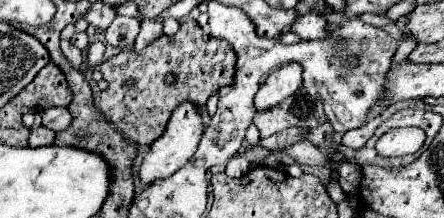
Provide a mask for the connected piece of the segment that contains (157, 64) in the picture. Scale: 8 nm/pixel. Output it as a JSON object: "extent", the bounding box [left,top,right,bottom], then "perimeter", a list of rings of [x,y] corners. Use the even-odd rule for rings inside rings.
{"extent":[99,21,235,145],"perimeter":[[[183,21],[175,35],[159,37],[157,41],[147,45],[143,53],[123,51],[99,65],[105,81],[109,83],[109,87],[101,91],[99,109],[119,133],[133,139],[137,145],[151,145],[163,135],[171,111],[181,101],[189,101],[203,107],[217,89],[229,85],[233,77],[233,65],[235,53],[227,41],[209,37],[197,25],[197,21]],[[169,71],[177,73],[179,77],[177,83],[171,87],[163,83],[163,77]],[[127,79],[135,81],[131,89],[123,87]]]}

